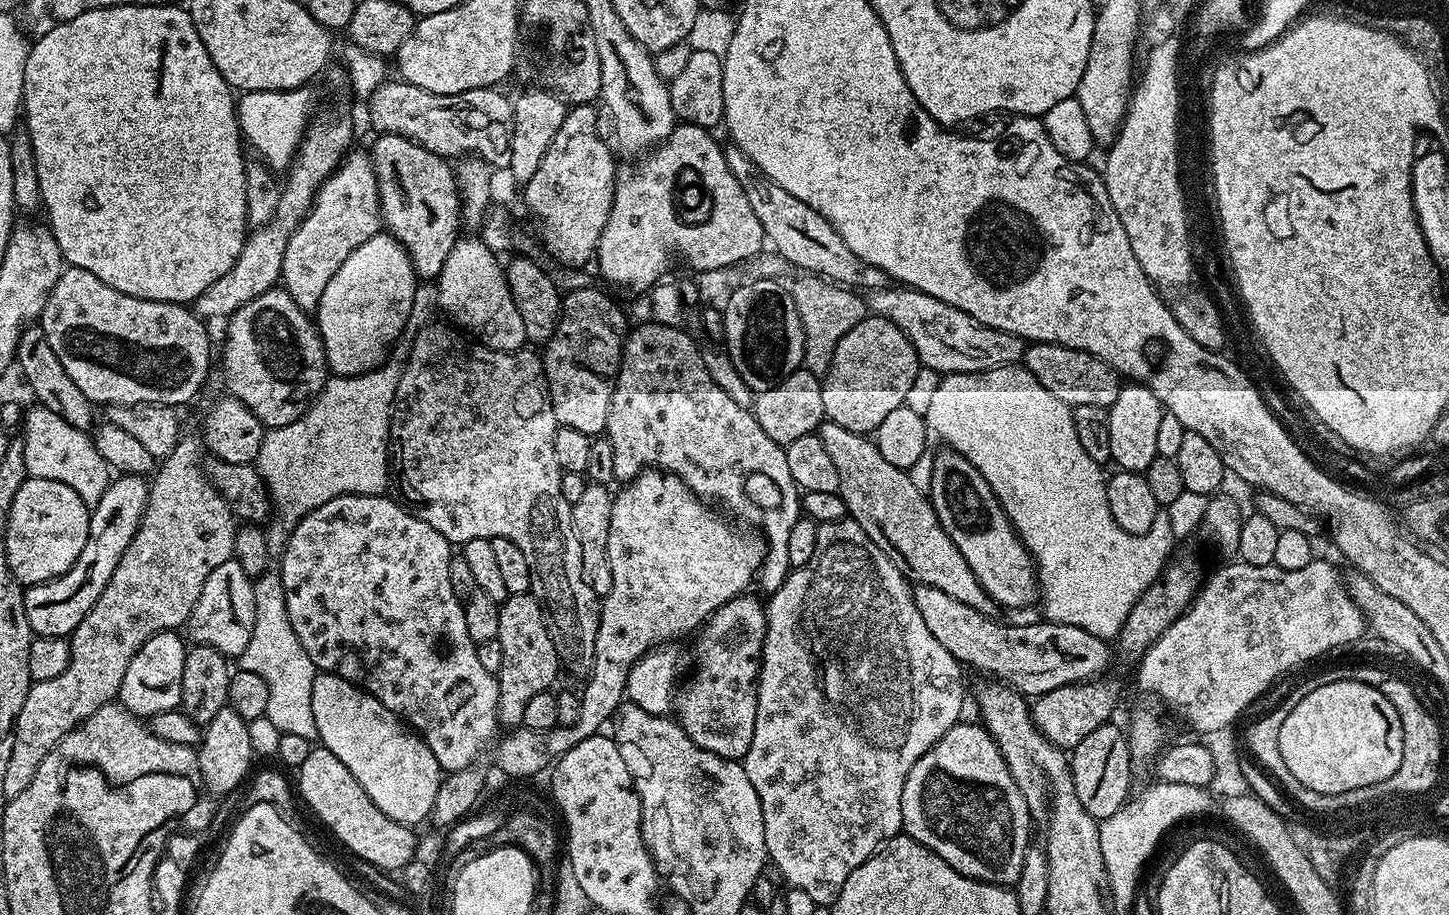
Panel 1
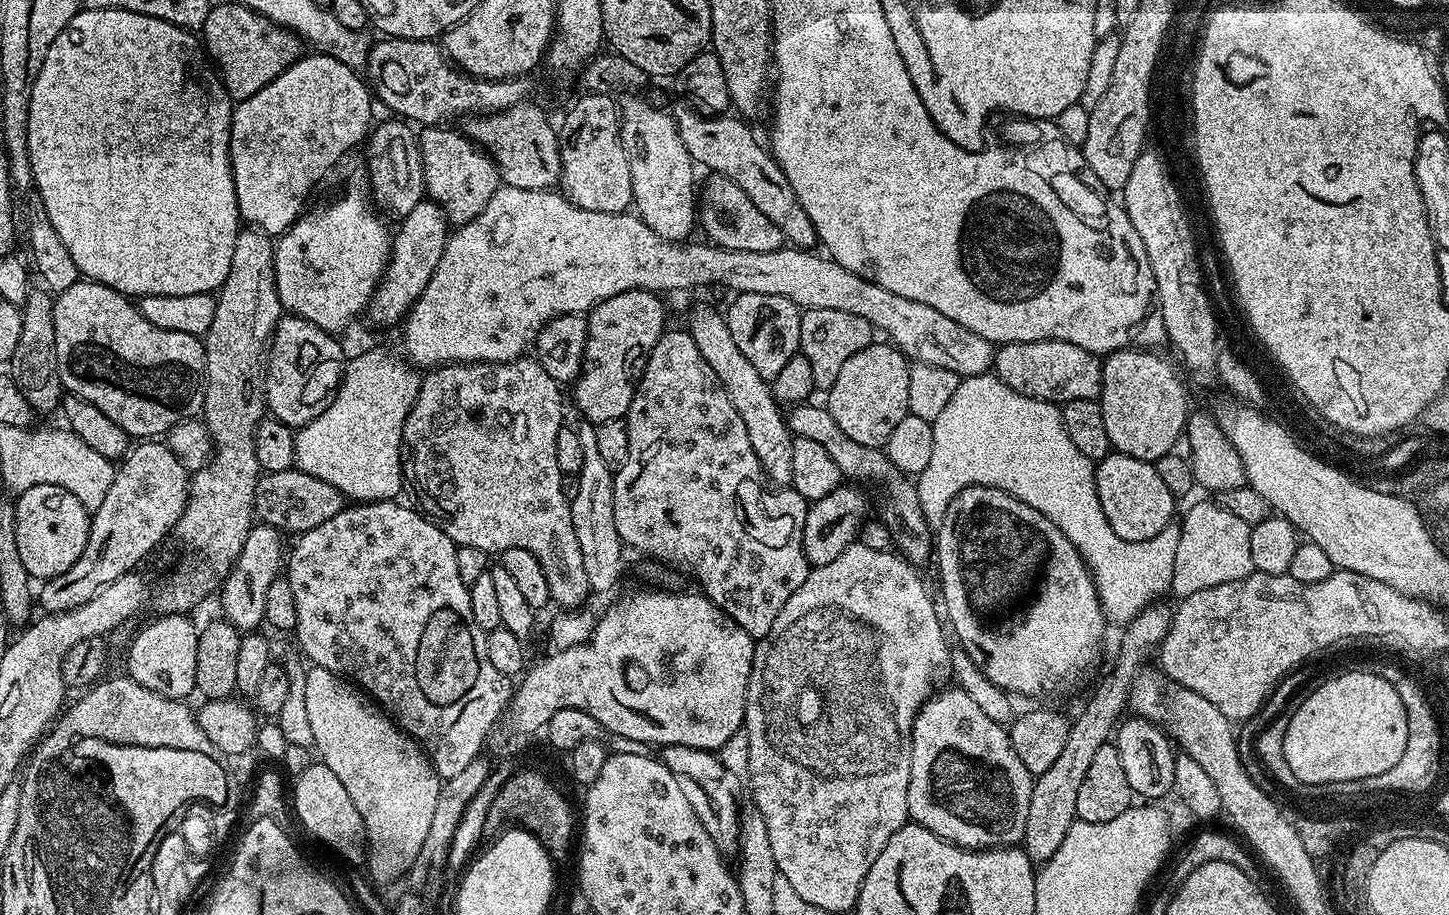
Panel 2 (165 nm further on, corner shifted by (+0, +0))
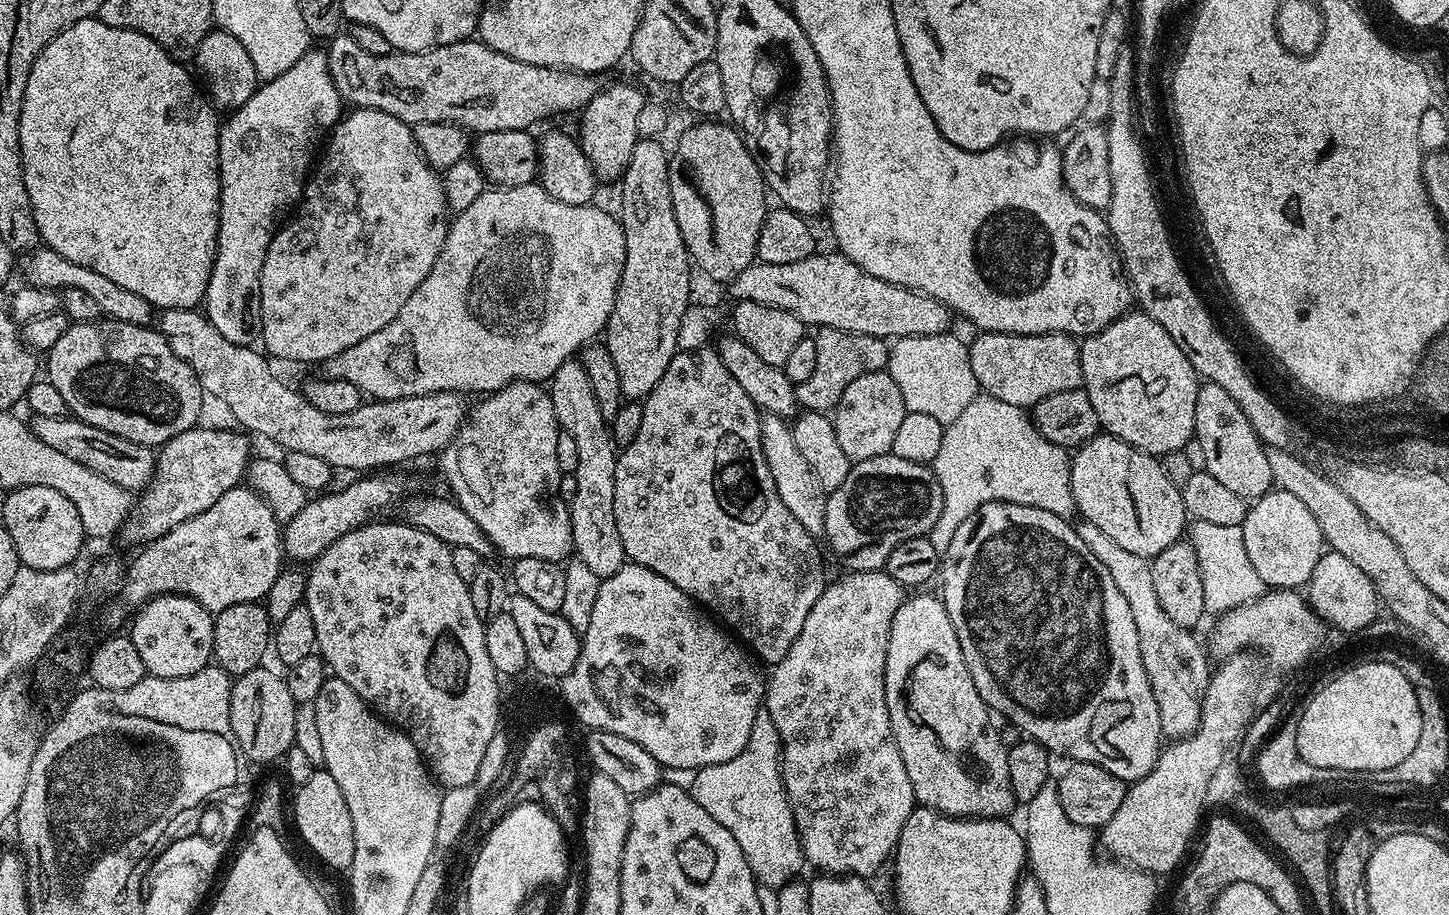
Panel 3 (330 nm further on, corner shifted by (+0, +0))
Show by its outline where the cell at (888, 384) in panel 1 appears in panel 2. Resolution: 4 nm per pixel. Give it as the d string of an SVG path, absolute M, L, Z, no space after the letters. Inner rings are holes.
M873 342L867 344L854 358L849 358L842 366L838 379L832 388L827 389L826 407L828 413L838 422L842 434L846 438L854 438L854 442L862 442L862 446L874 446L884 448L887 445L890 434L894 434L894 426L902 422L902 418L909 416L908 403L910 402L910 376L913 365L907 356L891 342Z

